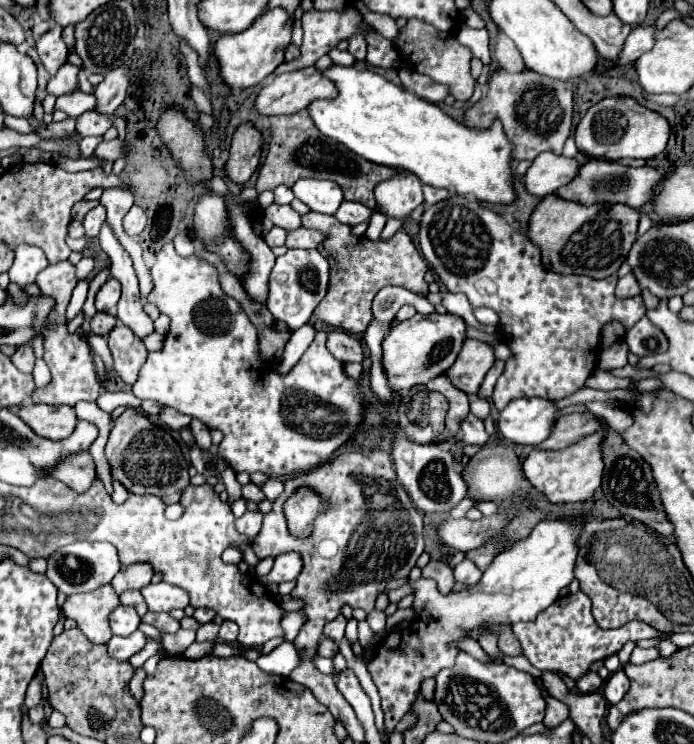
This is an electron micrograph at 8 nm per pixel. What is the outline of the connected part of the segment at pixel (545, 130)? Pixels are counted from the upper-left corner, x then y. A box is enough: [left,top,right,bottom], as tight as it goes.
[466,69,572,161]

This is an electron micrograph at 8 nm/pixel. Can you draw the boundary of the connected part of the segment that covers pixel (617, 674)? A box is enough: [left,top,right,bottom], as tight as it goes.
[604,671,628,705]

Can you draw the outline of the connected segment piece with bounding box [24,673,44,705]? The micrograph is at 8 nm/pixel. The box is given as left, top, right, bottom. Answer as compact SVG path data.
M38 673L38 675L32 679L32 683L28 685L28 691L26 691L26 697L24 697L26 703L32 703L32 705L40 703L40 689L42 689L42 683L44 683L44 675Z

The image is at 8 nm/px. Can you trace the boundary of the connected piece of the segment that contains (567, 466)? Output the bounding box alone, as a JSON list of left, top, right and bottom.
[522,431,604,503]

